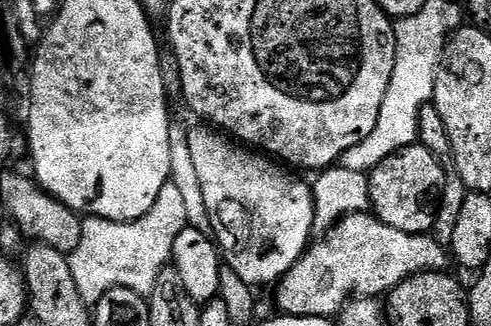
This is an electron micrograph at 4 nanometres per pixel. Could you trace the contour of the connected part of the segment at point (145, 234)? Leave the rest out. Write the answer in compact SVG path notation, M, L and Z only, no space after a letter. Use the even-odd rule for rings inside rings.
M169 182L164 190L160 190L160 198L156 198L152 210L139 220L121 224L99 216L85 217L80 244L68 254L72 278L80 298L87 306L93 306L106 291L113 288L127 288L143 298L149 297L160 270L167 267L173 257L176 238L188 226L187 218L180 190Z

